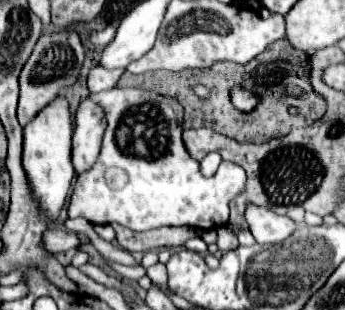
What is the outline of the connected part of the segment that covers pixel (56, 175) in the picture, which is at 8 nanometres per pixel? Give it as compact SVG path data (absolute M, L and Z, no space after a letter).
M58 96L54 104L48 104L44 112L34 116L34 120L24 126L24 170L28 174L28 182L36 198L42 202L42 214L50 216L50 220L56 220L74 178L74 168L70 162L72 132L72 116L66 96Z

